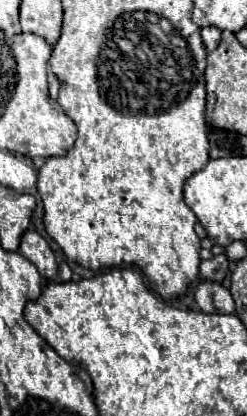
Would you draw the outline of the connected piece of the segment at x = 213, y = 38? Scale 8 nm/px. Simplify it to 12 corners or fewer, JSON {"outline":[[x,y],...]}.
{"outline":[[215,26],[201,28],[201,40],[207,52],[213,52],[221,40]]}

